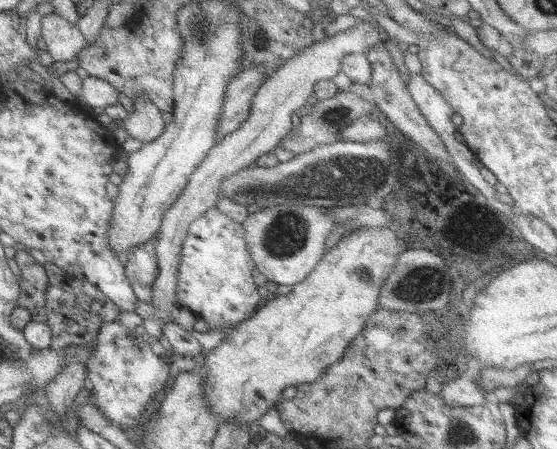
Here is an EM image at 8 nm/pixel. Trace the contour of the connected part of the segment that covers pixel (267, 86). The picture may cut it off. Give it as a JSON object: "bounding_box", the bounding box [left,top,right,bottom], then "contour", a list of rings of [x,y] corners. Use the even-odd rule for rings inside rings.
{"bounding_box":[138,18,380,340],"contour":[[[364,18],[349,29],[335,35],[324,37],[297,52],[281,64],[255,91],[251,97],[247,117],[239,127],[215,143],[198,163],[189,177],[181,194],[171,203],[161,219],[160,229],[155,239],[155,262],[157,271],[151,284],[150,305],[153,305],[155,317],[143,319],[138,332],[158,340],[163,334],[161,328],[168,323],[167,316],[174,315],[177,268],[179,267],[180,249],[187,233],[187,227],[201,217],[207,209],[217,202],[217,189],[223,177],[229,177],[242,168],[254,163],[257,157],[272,152],[274,147],[286,136],[291,128],[291,113],[303,112],[310,105],[312,87],[316,81],[331,79],[340,71],[340,61],[350,53],[364,54],[368,49],[380,43],[379,34],[369,18]]]}

